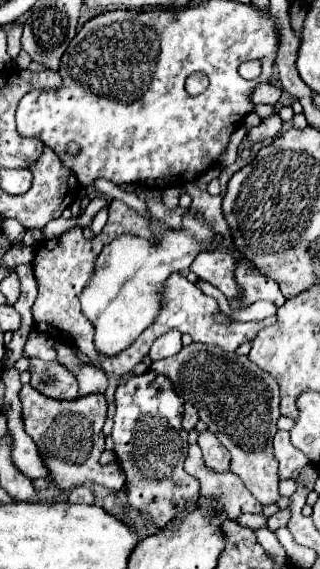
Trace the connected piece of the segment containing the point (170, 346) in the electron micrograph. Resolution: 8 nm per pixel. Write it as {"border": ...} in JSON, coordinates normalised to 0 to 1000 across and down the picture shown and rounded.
{"border":[[[528,582],[522,589],[497,592],[497,596],[478,603],[478,610],[472,610],[472,617],[466,617],[466,627],[472,627],[472,634],[528,631],[528,627],[553,624],[559,613],[566,613],[566,589],[559,589],[559,582]]]}

